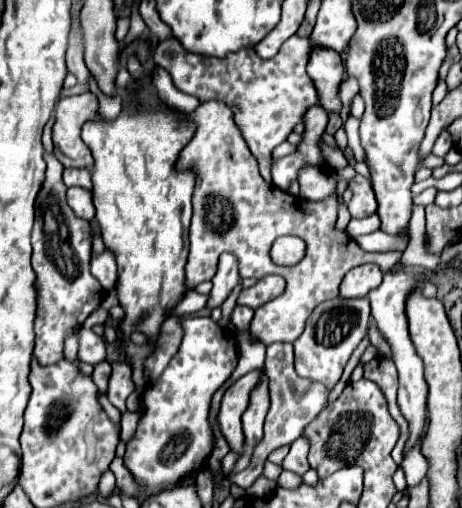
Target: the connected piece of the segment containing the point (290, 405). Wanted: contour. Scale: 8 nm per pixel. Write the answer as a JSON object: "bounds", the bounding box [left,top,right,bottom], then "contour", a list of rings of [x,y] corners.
{"bounds":[228,342,328,488],"contour":[[[288,342],[270,344],[266,350],[264,370],[270,380],[270,410],[268,410],[266,422],[264,422],[264,440],[254,448],[250,466],[242,472],[228,476],[228,480],[240,488],[250,488],[254,484],[254,480],[262,474],[262,466],[264,466],[264,460],[268,458],[268,454],[272,450],[276,450],[284,444],[292,444],[296,438],[300,438],[304,426],[310,424],[328,406],[328,390],[322,384],[306,382],[304,378],[296,376],[292,344],[288,344]]]}

